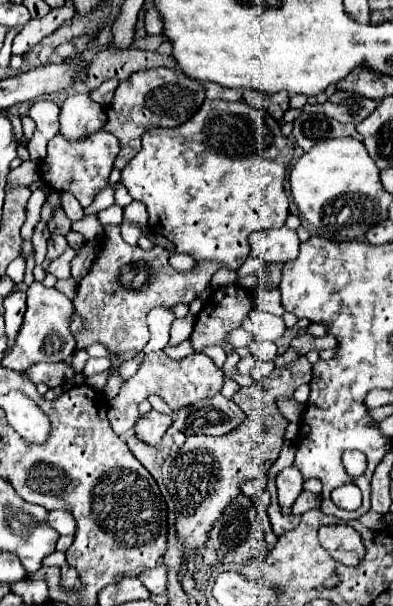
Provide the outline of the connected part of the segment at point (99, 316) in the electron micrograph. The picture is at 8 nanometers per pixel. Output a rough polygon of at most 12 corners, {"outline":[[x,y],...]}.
{"outline":[[104,247],[78,285],[76,349],[142,351],[152,307],[190,305],[222,263],[170,251]]}

